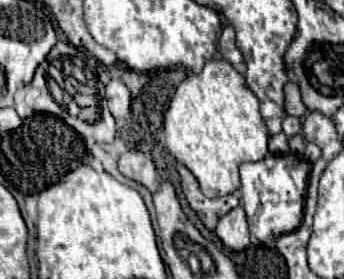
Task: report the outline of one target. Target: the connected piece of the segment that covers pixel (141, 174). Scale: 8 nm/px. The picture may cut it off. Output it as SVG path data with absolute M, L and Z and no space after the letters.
M127 151L121 155L119 159L119 171L141 183L143 187L147 187L151 193L155 193L159 189L159 179L157 179L157 171L155 171L155 163L151 159L147 159L141 151Z

